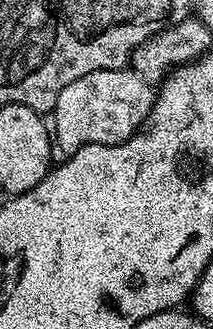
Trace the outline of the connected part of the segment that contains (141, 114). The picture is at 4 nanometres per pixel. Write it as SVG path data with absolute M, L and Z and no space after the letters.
M132 68L104 69L63 87L51 116L55 119L55 143L66 155L78 153L85 145L118 145L140 130L153 106L154 86L147 84Z

